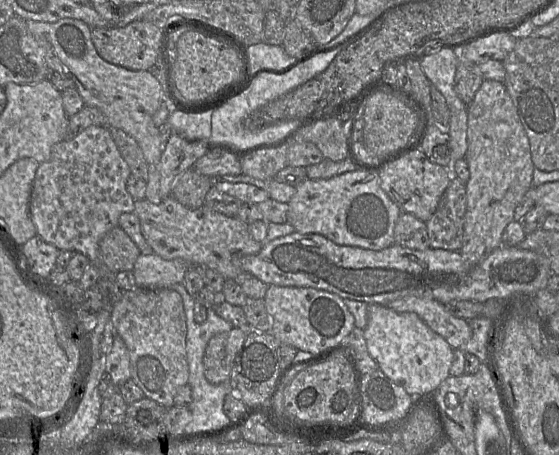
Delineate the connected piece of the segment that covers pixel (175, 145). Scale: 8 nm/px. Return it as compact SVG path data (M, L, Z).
M166 128L167 142L163 146L158 166L160 173L161 200L170 196L176 179L210 149L210 145L201 140L187 140Z

